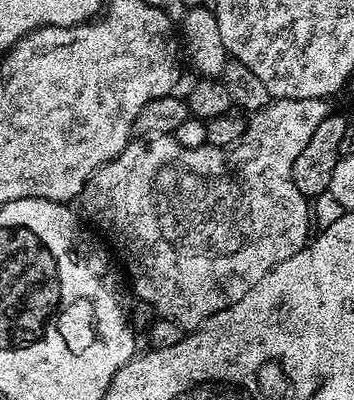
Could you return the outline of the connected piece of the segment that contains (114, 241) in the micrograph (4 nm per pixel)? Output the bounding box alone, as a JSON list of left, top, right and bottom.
[79,98,331,328]

